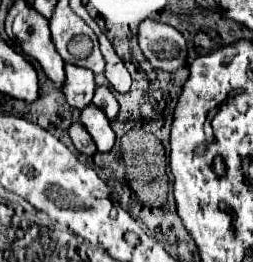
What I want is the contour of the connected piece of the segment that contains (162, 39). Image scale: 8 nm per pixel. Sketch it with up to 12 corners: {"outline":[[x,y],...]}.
{"outline":[[146,19],[138,39],[154,69],[186,65],[188,45],[174,27]]}

